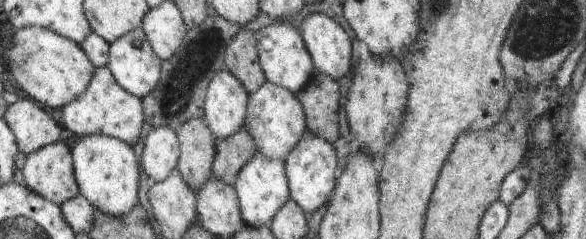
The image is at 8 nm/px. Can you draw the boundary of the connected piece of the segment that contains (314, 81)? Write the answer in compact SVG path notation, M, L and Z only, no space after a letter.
M315 72L296 97L304 108L307 131L335 144L339 138L339 109L343 105L338 81Z

